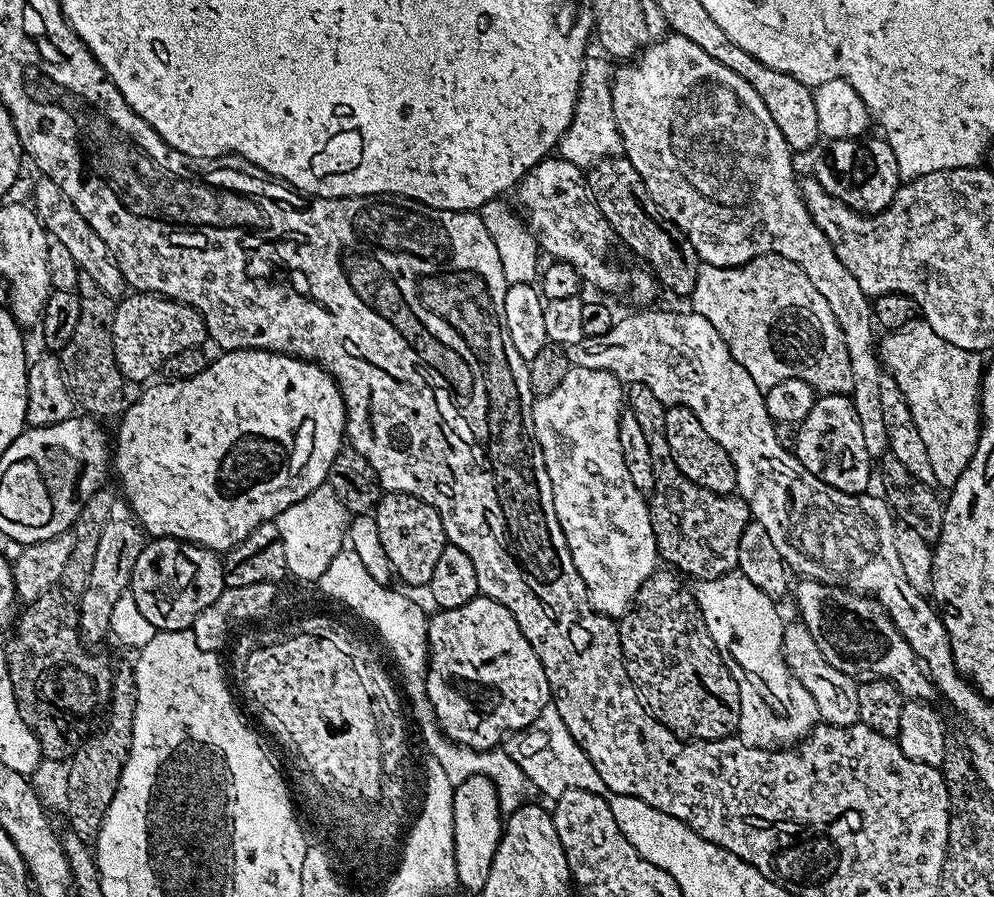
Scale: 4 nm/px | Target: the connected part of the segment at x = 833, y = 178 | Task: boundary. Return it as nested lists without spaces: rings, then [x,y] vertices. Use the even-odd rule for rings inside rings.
[[[853,138],[831,141],[828,152],[828,164],[820,164],[814,172],[814,178],[828,191],[832,200],[837,200],[856,212],[875,214],[890,206],[896,189],[902,183],[898,162],[894,150],[887,139],[868,140]]]

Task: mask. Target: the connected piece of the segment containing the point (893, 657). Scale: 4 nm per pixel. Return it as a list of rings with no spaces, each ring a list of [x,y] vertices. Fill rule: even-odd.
[[[801,579],[799,583],[794,588],[799,619],[810,630],[814,642],[818,642],[822,658],[826,658],[834,670],[842,670],[853,678],[891,680],[910,700],[932,702],[937,699],[936,686],[924,671],[924,665],[914,650],[910,650],[910,642],[902,638],[898,626],[877,600],[817,580]]]

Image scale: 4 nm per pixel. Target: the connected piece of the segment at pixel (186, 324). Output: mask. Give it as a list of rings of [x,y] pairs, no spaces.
[[[133,291],[128,295],[117,303],[112,323],[114,358],[125,381],[151,381],[151,376],[163,369],[166,358],[174,358],[178,350],[199,348],[208,340],[208,331],[198,310],[154,292]]]

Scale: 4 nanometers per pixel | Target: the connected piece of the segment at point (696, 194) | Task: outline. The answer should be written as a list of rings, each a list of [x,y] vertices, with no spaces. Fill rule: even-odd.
[[[675,34],[661,36],[659,40],[648,45],[635,58],[621,64],[624,65],[620,69],[617,67],[612,74],[612,105],[614,106],[616,129],[620,132],[623,155],[627,156],[634,166],[634,170],[638,170],[646,190],[650,190],[654,202],[664,211],[664,216],[670,218],[670,222],[674,222],[678,226],[678,230],[682,230],[682,234],[686,234],[690,246],[694,246],[694,250],[704,264],[713,264],[719,268],[739,268],[740,265],[748,264],[750,261],[758,259],[759,256],[771,254],[790,258],[790,262],[794,262],[794,266],[798,266],[802,270],[802,274],[806,274],[806,278],[810,278],[814,290],[818,290],[818,294],[822,294],[822,298],[826,298],[826,302],[830,306],[830,314],[834,314],[834,318],[842,330],[842,338],[846,342],[848,361],[850,362],[850,370],[848,371],[850,399],[858,414],[858,422],[862,422],[862,439],[868,455],[873,458],[883,457],[888,452],[888,439],[886,438],[886,425],[882,423],[882,390],[880,389],[882,361],[877,354],[878,336],[872,333],[872,328],[874,329],[872,300],[862,290],[862,286],[858,286],[854,274],[850,274],[850,270],[846,270],[846,266],[842,266],[842,262],[838,262],[838,254],[834,254],[826,234],[822,234],[822,230],[814,222],[813,209],[804,205],[804,197],[800,195],[798,175],[796,176],[795,170],[792,169],[794,153],[788,147],[786,138],[782,138],[782,130],[778,130],[778,126],[774,126],[774,118],[770,118],[770,110],[766,110],[766,102],[762,102],[758,90],[754,90],[754,86],[750,82],[746,82],[746,78],[734,74],[734,70],[730,70],[730,66],[722,66],[722,62],[710,58],[710,54],[706,54],[706,50],[702,50],[702,46],[694,46],[694,42],[690,42],[690,38],[682,38]]]

